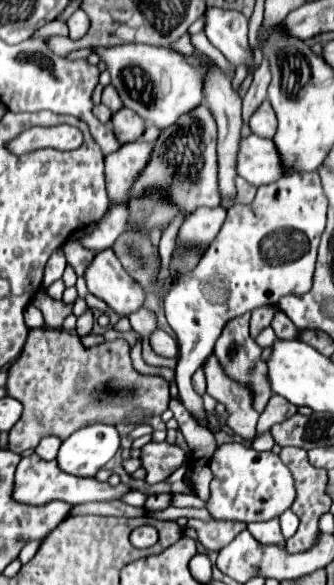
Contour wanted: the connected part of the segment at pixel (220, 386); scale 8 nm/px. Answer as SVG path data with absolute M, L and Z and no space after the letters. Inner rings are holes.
M214 354L204 362L202 368L204 368L206 380L208 380L208 394L212 398L216 398L218 402L226 404L226 408L230 412L230 416L226 418L226 424L242 438L252 440L256 436L254 428L256 428L256 420L258 420L258 412L252 408L254 392L250 392L250 388L244 388L242 384L232 380L224 372L222 364L218 362L218 358Z

